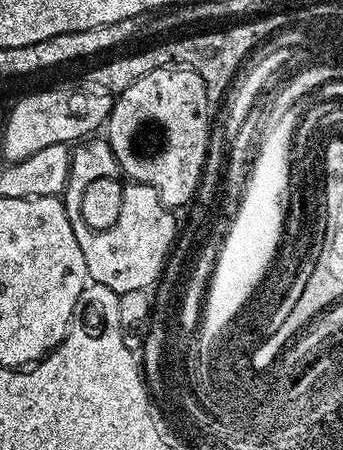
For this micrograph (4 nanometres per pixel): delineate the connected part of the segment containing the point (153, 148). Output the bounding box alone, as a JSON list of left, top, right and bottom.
[106,65,210,206]

